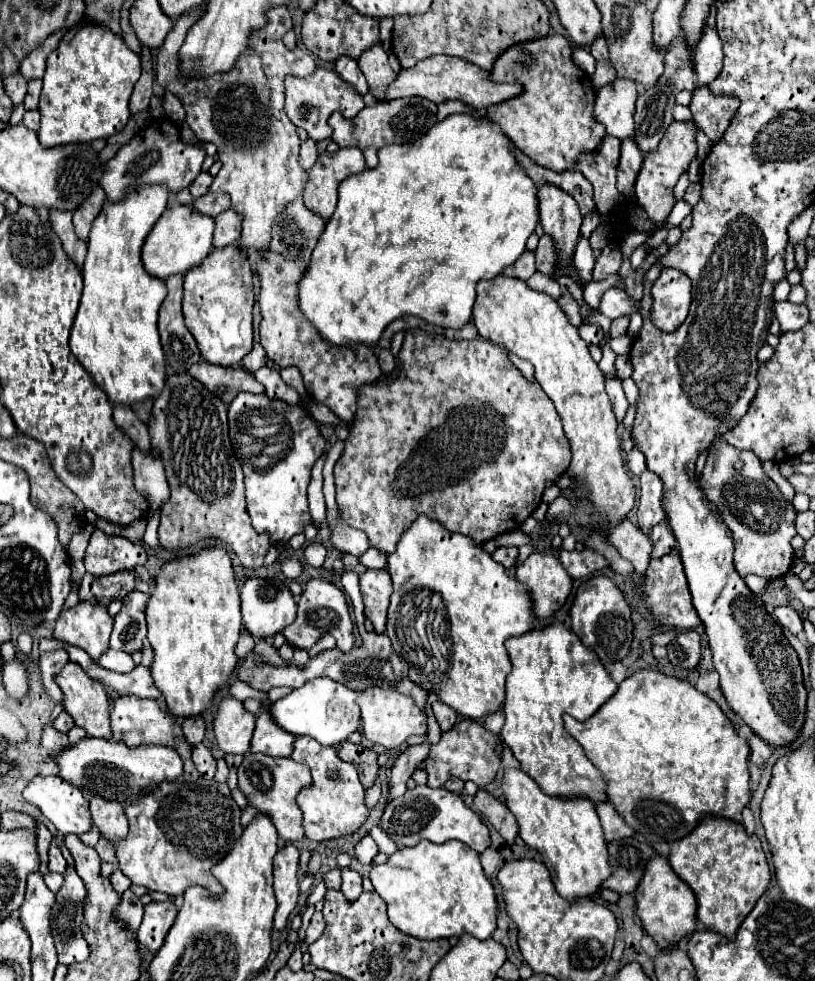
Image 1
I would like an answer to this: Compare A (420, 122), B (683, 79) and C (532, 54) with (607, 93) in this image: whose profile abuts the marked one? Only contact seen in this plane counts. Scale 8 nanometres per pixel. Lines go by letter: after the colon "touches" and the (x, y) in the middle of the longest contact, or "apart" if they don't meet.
A: apart
B: touches (633, 114)
C: touches (594, 118)

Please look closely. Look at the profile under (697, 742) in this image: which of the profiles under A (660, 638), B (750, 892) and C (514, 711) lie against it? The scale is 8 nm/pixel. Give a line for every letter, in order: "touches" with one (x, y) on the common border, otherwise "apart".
A: apart
B: touches (701, 819)
C: touches (581, 745)

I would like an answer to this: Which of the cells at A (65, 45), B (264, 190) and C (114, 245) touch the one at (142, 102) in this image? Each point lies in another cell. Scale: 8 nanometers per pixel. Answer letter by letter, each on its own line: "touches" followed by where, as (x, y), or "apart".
A: touches (134, 86)
B: touches (154, 69)
C: apart

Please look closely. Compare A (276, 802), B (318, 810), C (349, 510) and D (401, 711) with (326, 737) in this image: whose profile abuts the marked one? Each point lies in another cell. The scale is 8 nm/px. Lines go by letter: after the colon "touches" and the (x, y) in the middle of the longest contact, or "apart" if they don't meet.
A: apart
B: touches (316, 740)
C: apart
D: touches (360, 710)

